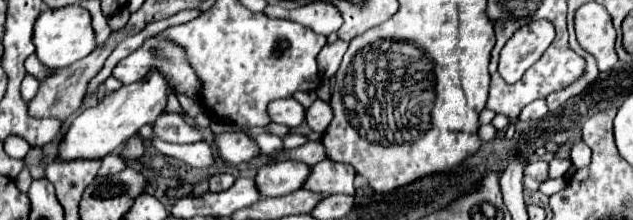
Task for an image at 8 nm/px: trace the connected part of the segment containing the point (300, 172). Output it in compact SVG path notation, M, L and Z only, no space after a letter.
M281 160L269 166L263 166L257 172L255 182L263 188L263 196L285 196L295 190L301 190L309 178L311 168L303 162Z

